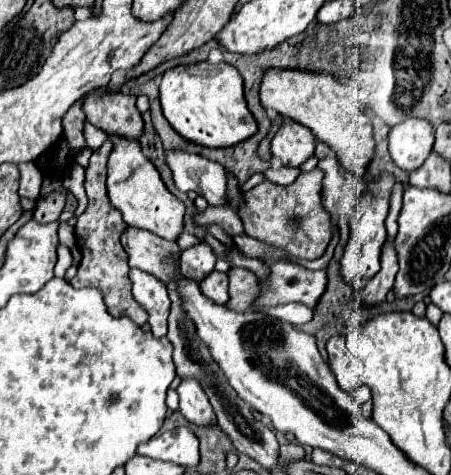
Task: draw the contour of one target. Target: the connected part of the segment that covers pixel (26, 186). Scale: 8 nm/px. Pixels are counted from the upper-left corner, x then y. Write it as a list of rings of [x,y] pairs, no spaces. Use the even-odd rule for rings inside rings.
[[[33,161],[19,163],[17,167],[19,167],[19,173],[21,173],[19,195],[29,197],[29,199],[37,199],[39,189],[41,189],[41,181],[43,181],[43,173],[37,169],[37,165]]]

